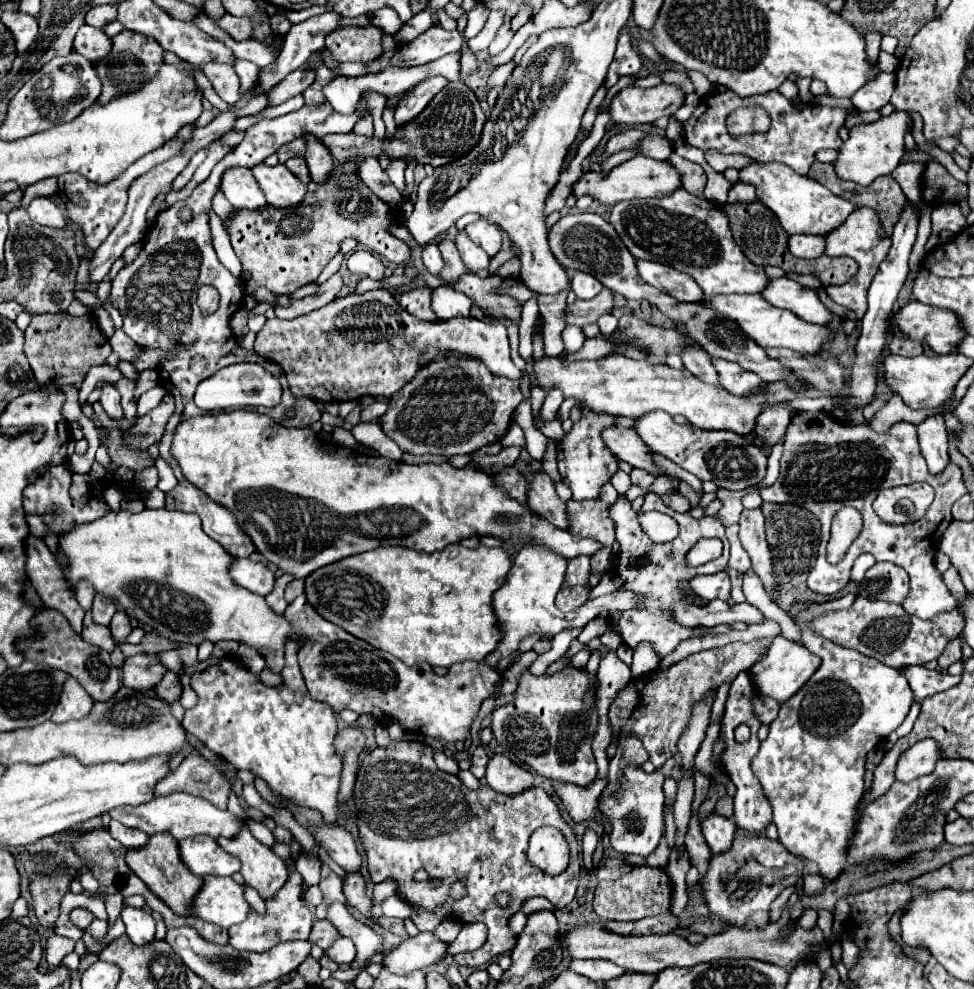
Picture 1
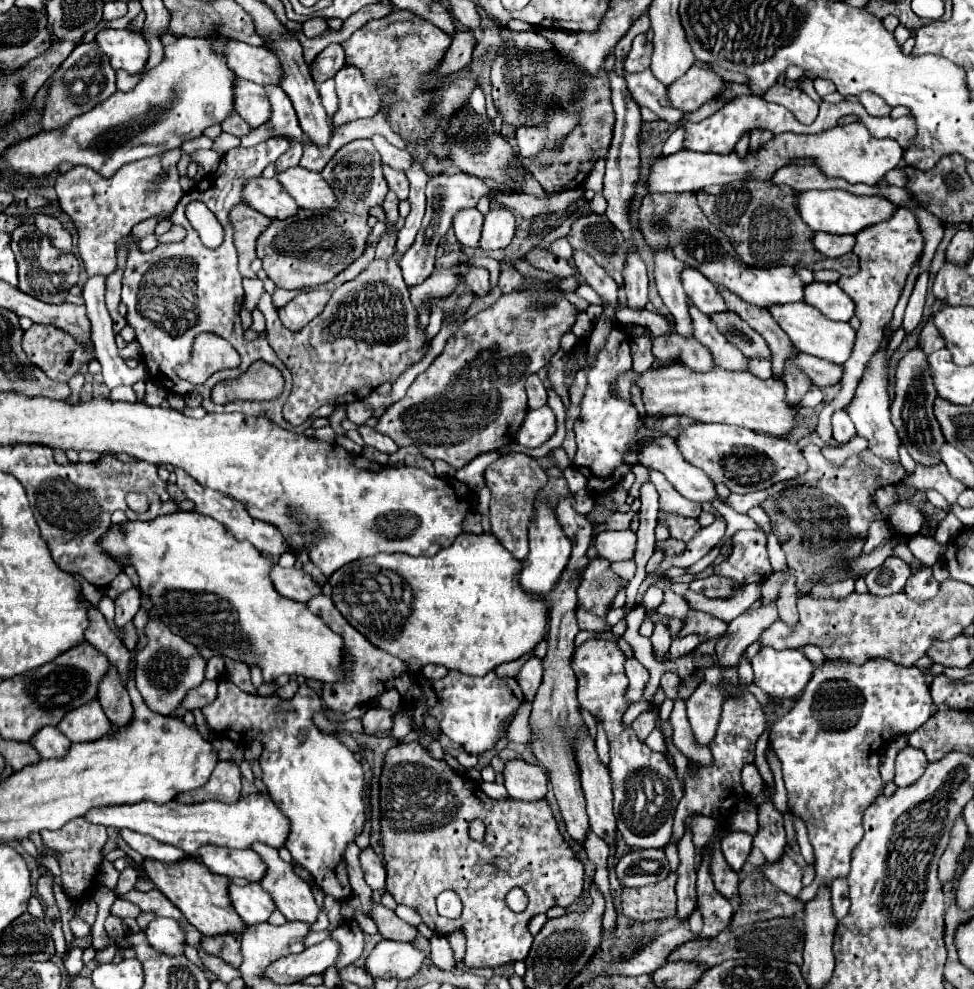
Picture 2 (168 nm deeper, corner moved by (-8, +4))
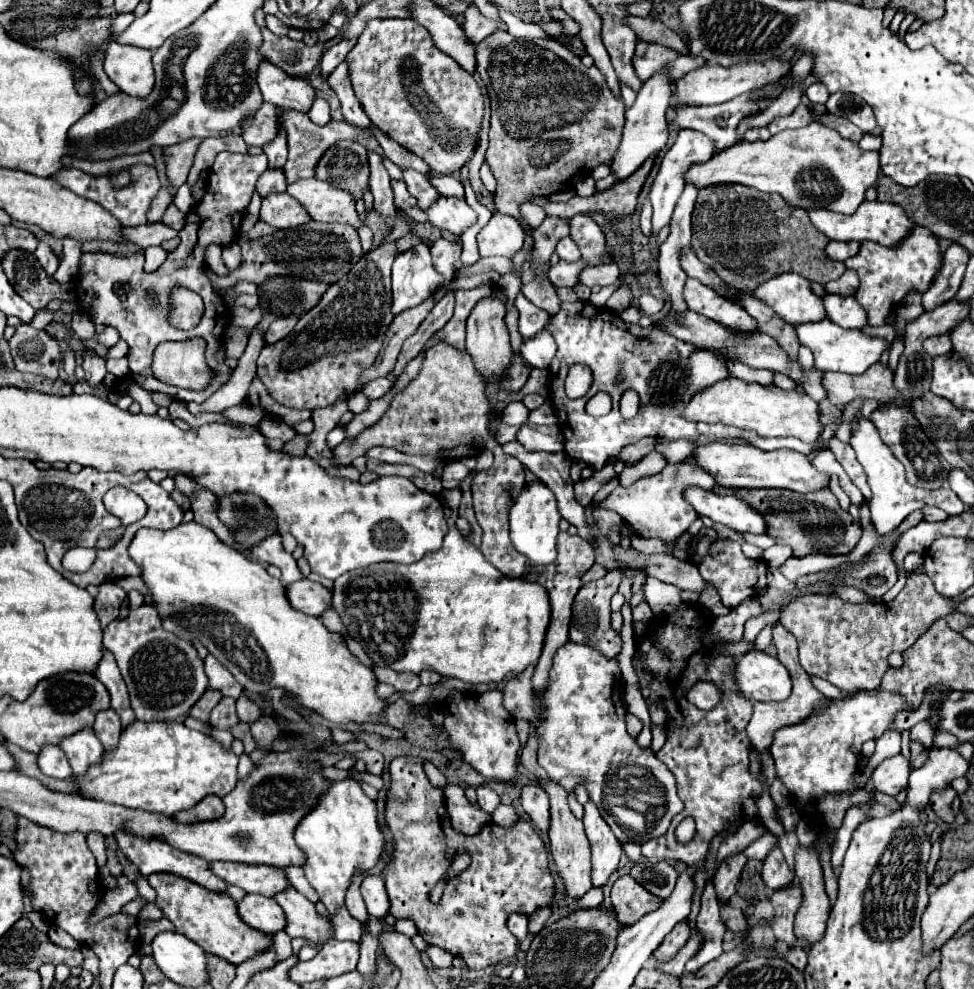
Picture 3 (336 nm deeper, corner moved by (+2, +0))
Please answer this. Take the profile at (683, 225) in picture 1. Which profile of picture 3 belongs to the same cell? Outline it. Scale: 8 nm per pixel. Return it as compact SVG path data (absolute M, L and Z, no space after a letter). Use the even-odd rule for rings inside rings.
M781 274L757 286L753 292L789 324L797 326L827 318L821 298L811 290L809 280L799 274Z

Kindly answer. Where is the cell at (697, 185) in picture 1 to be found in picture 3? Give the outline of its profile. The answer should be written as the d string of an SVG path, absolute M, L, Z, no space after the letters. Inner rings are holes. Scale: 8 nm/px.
M715 184L699 190L693 210L691 246L697 258L713 268L717 276L737 290L755 290L761 282L785 272L827 284L847 270L825 254L829 238L821 234L801 208L791 208L779 194L763 194L741 184Z

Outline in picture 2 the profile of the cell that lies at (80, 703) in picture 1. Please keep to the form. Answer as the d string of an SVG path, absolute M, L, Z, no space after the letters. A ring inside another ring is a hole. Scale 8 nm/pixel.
M99 700L87 702L87 706L79 706L79 710L71 710L71 714L65 714L63 722L59 722L59 730L63 730L71 742L97 740L105 736L109 728L111 722L107 722Z

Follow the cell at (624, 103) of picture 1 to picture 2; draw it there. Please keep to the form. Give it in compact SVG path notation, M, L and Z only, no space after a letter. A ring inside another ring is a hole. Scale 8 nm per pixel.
M693 66L667 88L667 98L671 100L673 108L691 114L703 102L715 98L723 86L725 80L719 74Z

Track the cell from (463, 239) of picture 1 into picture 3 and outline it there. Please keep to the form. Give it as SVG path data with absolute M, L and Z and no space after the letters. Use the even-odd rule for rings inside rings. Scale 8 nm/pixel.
M439 196L437 202L433 202L433 206L427 210L427 216L433 226L441 230L445 228L453 234L463 234L477 222L477 214L457 196Z

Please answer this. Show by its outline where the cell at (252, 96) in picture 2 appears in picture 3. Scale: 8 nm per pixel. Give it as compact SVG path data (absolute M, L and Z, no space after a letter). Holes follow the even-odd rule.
M263 104L255 118L251 118L249 122L245 122L243 126L243 140L247 142L247 146L265 146L265 142L273 140L273 136L277 136L279 130L279 118L277 118L277 108Z

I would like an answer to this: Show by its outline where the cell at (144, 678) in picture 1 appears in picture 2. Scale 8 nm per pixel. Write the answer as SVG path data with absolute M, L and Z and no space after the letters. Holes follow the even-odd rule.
M149 622L147 636L147 646L135 658L135 682L145 704L153 712L167 716L181 704L191 686L199 686L203 682L205 658L197 652L195 646L173 634L163 622Z

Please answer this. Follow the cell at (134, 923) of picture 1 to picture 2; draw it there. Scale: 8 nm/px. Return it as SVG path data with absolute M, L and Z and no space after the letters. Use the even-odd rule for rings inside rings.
M161 916L153 918L145 928L145 936L147 936L147 942L163 954L169 954L169 956L183 954L185 932L179 928L177 920L173 918L161 918Z

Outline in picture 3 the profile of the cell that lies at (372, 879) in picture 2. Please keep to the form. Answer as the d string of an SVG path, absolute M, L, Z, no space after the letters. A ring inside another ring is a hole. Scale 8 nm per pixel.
M365 876L361 884L361 894L367 904L367 912L379 920L389 914L389 896L381 876Z

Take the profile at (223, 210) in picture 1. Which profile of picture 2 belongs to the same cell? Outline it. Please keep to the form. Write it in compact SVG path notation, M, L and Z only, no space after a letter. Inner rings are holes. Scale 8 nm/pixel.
M239 204L231 210L231 226L235 226L235 248L239 254L239 272L247 278L255 278L251 262L255 260L255 240L269 226L269 218L251 210L251 206Z

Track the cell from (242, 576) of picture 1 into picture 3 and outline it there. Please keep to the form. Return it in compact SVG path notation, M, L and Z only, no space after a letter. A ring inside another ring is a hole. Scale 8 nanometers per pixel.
M299 580L287 588L289 604L303 614L309 616L321 616L327 608L331 608L331 590L323 584L311 582L311 580Z

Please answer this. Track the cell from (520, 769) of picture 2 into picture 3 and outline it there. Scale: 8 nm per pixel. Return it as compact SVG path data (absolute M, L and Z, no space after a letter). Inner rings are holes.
M523 786L521 790L521 806L531 818L531 824L539 832L549 830L549 798L541 786Z

